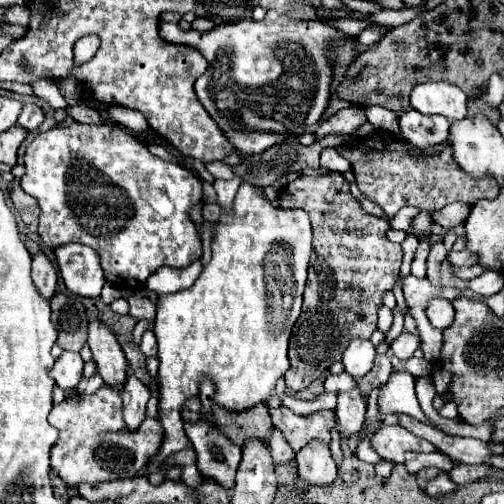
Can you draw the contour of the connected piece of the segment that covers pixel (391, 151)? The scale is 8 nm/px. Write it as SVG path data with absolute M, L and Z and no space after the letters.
M377 130L371 136L357 140L355 146L339 146L339 152L351 162L359 190L371 202L379 204L387 216L395 216L403 206L441 210L455 200L475 204L479 198L495 198L499 194L499 186L493 178L471 178L461 170L455 164L451 146L439 154L413 158L395 134Z

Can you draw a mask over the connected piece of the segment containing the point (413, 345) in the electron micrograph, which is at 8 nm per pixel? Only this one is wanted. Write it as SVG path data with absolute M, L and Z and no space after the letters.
M403 331L397 340L393 340L391 344L391 352L401 358L401 360L407 360L413 356L413 352L421 346L421 340L419 335L414 335Z

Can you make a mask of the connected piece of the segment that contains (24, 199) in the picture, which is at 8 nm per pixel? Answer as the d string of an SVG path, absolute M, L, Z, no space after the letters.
M21 186L11 188L11 200L13 200L13 206L17 208L17 212L21 214L21 220L23 220L27 226L37 220L37 216L39 216L37 200L31 198L29 194L25 194Z

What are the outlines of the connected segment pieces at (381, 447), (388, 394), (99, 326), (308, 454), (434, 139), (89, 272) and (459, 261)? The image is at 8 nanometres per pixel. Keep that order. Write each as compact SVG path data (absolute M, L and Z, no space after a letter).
M401 424L393 426L381 426L373 436L371 436L371 448L385 460L391 460L395 464L401 464L405 460L405 452L435 452L437 448L411 434L405 430Z
M393 370L387 384L381 388L379 396L379 424L383 424L389 414L409 414L421 422L431 424L419 408L415 396L415 378L405 370Z
M91 320L87 344L93 352L93 360L103 382L119 388L127 378L127 360L113 330L101 320Z
M311 440L295 456L295 460L299 464L299 476L305 478L309 484L327 486L337 476L337 464L331 456L329 444L321 442L321 440Z
M405 110L399 116L399 128L405 140L415 144L417 148L427 148L431 144L441 144L447 140L449 122L445 116L425 116L417 110Z
M71 242L55 248L59 270L69 292L97 298L105 284L101 260L93 248Z
M461 250L461 252L451 252L449 256L447 256L447 260L453 264L453 266L471 266L471 264L477 264L479 262L479 258L477 256L473 256L473 252L469 250Z

